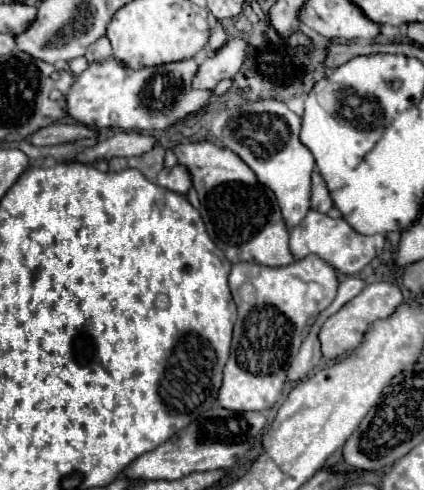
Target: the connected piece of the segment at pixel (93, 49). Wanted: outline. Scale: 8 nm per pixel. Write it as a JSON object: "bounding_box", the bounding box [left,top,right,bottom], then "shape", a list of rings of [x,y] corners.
{"bounding_box":[86,37,112,63],"shape":[[[100,37],[96,43],[92,43],[86,51],[86,59],[88,63],[98,63],[98,61],[108,61],[112,57],[112,49],[110,49],[110,41],[106,37]]]}

